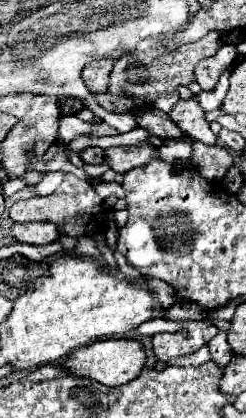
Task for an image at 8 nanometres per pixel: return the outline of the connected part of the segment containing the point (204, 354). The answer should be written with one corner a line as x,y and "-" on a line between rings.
200,347
198,351
190,353
190,355
184,355
184,357
176,357
176,359
170,359
168,365
178,365
178,367
200,367
204,363
210,361
210,351
208,347

